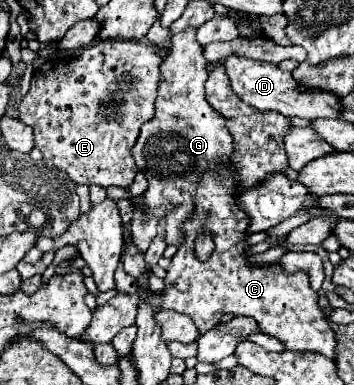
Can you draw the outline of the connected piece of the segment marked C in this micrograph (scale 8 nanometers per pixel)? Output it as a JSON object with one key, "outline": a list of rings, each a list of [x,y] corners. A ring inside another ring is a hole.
{"outline":[[[220,61],[210,69],[208,81],[204,83],[204,87],[206,87],[206,101],[212,105],[214,111],[218,111],[226,119],[228,131],[234,139],[234,151],[232,151],[232,157],[230,157],[230,167],[220,163],[218,169],[206,171],[202,175],[202,179],[198,183],[198,189],[196,189],[196,197],[194,197],[194,201],[196,201],[194,203],[194,213],[188,221],[184,221],[184,225],[180,229],[182,235],[184,235],[184,241],[178,247],[178,253],[172,257],[172,263],[168,267],[166,293],[164,295],[150,295],[148,301],[156,309],[172,309],[172,311],[190,315],[200,333],[206,333],[208,329],[216,327],[226,313],[228,315],[252,317],[258,323],[260,333],[278,339],[286,349],[290,349],[290,351],[316,351],[316,353],[322,353],[322,355],[334,359],[336,337],[332,335],[332,329],[330,329],[322,309],[318,307],[318,295],[310,289],[308,273],[304,273],[304,271],[286,273],[280,267],[280,263],[252,265],[252,261],[248,257],[248,249],[252,245],[246,241],[248,219],[250,217],[238,207],[238,195],[240,193],[264,183],[270,175],[284,173],[288,169],[288,159],[286,159],[286,151],[284,151],[284,135],[288,133],[288,129],[292,125],[286,117],[280,117],[280,113],[260,113],[260,111],[252,109],[250,105],[244,105],[244,101],[240,101],[236,97],[236,93],[232,91],[228,75],[224,71],[224,65]],[[206,211],[208,211],[208,217],[210,217],[208,219],[208,229],[212,229],[212,235],[216,235],[216,251],[212,253],[212,257],[206,263],[200,263],[192,255],[192,241],[196,239],[196,229],[200,229],[200,225],[204,225],[204,213]]]}

